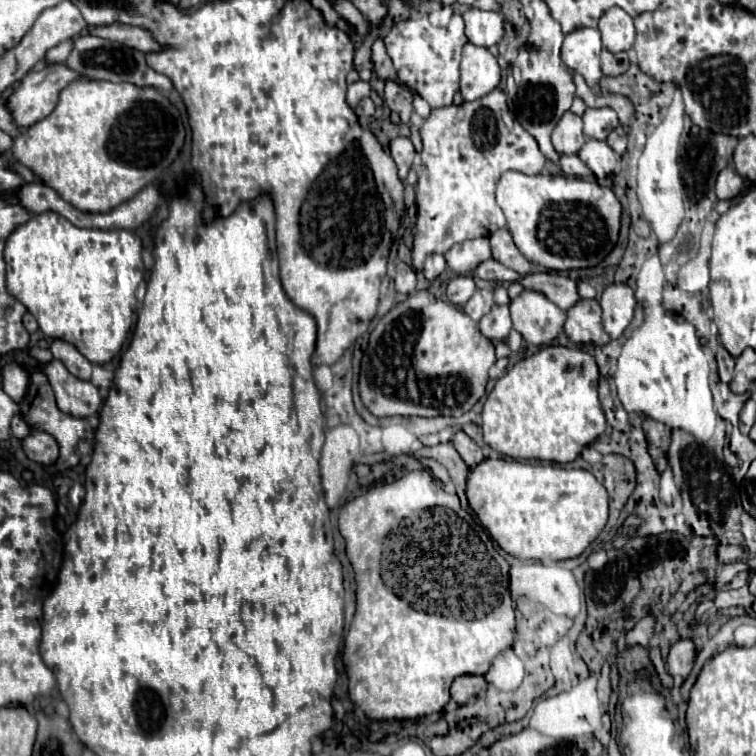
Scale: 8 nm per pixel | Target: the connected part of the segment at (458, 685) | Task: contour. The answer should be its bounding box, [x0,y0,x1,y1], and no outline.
[451,675,487,705]

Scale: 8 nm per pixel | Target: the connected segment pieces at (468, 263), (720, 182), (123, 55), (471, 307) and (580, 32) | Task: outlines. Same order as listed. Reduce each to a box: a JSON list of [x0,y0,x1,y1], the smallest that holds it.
[[445,237,491,275],[715,167,743,199],[65,35,173,91],[463,289,493,321],[561,27,601,87]]

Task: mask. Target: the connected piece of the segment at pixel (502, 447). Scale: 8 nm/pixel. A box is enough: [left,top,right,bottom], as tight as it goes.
[483,345,605,463]

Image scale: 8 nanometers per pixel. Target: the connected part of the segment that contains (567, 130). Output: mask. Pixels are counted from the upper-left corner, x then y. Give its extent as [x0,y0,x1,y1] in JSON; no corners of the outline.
[553,111,587,155]

